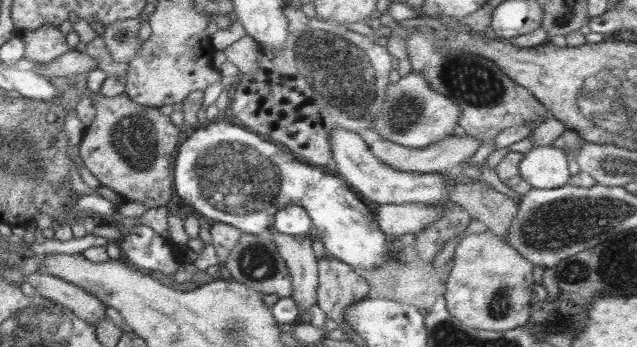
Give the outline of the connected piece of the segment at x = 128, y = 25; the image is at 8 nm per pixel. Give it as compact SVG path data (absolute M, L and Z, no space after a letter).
M127 18L104 27L101 37L111 51L112 62L117 60L129 64L137 51L144 47L143 40L138 36L139 26L138 18Z

